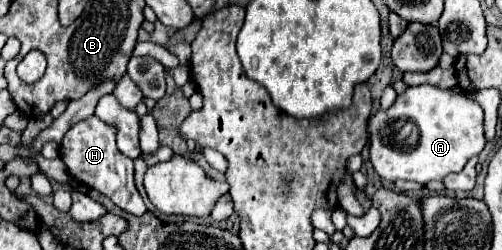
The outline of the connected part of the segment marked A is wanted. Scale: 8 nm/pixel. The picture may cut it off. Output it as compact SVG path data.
M433 85L409 87L387 111L377 111L369 119L371 163L387 179L409 179L427 185L449 173L459 173L463 165L485 147L483 109L465 93L453 95L449 89Z

